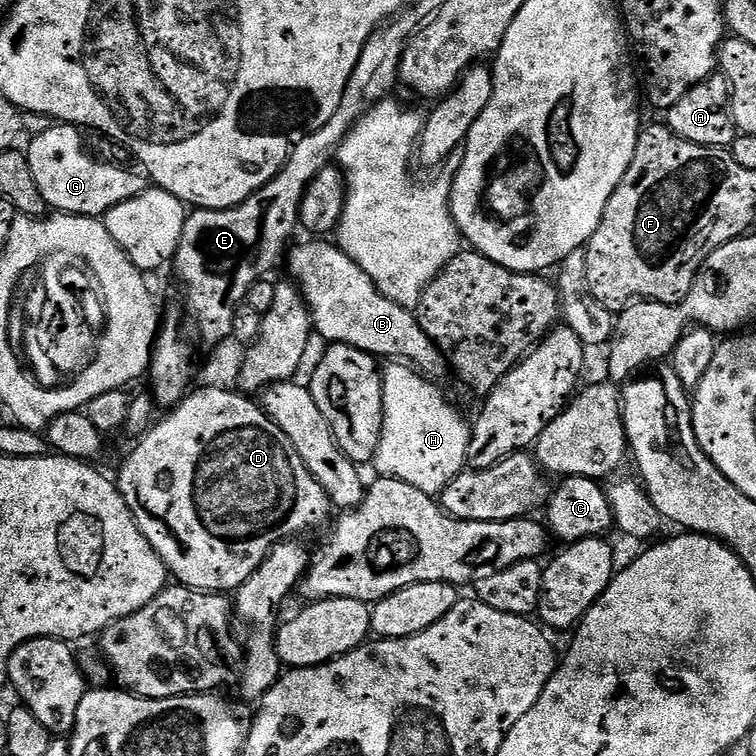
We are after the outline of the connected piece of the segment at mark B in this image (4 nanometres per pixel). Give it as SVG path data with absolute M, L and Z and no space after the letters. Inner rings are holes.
M320 238L309 241L309 244L297 243L287 253L286 268L288 264L288 272L293 276L289 277L308 303L315 335L328 344L354 346L377 358L385 356L383 359L388 362L410 362L420 375L433 382L443 381L450 369L436 343L416 321L415 311L385 298L378 286L374 286L370 274L335 243Z

